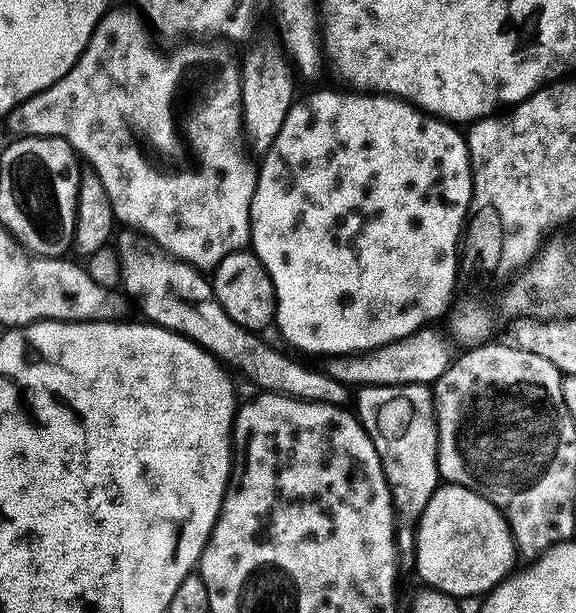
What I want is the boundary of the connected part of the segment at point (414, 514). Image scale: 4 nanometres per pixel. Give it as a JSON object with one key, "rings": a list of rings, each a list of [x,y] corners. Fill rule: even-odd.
{"rings":[[[363,385],[357,390],[356,416],[378,452],[386,486],[390,488],[390,501],[394,505],[398,529],[396,528],[397,568],[413,570],[416,565],[416,526],[422,517],[428,499],[438,490],[438,421],[434,418],[434,395],[430,385]]]}

